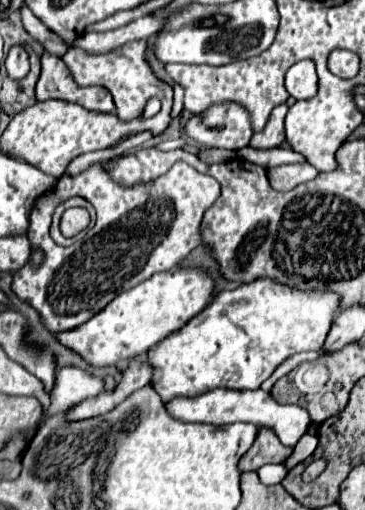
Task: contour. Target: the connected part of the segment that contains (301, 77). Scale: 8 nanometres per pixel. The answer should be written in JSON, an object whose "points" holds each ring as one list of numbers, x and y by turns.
{"points":[[301,60,287,70,285,88,295,100,307,100,317,94,317,72,313,60]]}

